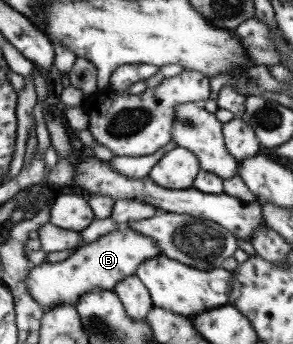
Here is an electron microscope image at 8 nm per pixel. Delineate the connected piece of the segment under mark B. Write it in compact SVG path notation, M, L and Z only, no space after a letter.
M122 226L115 231L109 231L107 235L101 235L97 241L77 249L61 262L41 262L29 268L23 283L27 293L33 297L33 301L37 301L45 310L59 303L74 306L77 303L77 297L93 289L112 291L117 281L134 275L141 262L159 255L159 249L147 235L141 235L131 227Z

